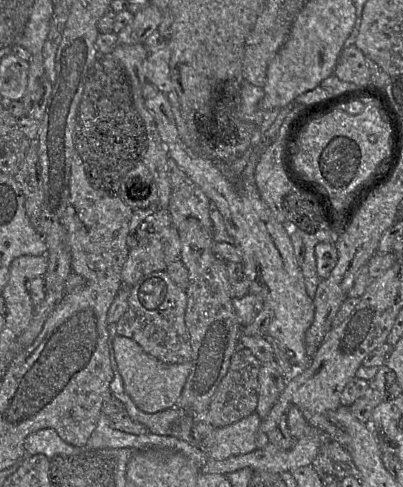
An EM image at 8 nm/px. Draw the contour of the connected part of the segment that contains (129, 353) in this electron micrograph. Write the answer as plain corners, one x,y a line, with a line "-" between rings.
116,335
114,353
126,393
146,413
157,413
176,405
191,370
191,362
166,364
147,354
134,340

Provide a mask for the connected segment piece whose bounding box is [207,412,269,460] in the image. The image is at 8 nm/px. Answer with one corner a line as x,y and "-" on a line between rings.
257,412
234,424
215,428
214,443
207,451
209,458
225,460
262,448
269,443
260,431
262,419

